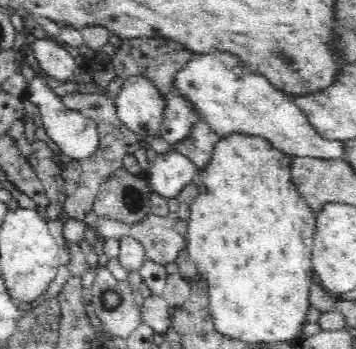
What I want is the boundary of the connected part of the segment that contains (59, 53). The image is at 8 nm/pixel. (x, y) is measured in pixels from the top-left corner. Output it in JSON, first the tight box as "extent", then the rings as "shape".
{"extent":[32,37,77,82],"shape":[[[48,37],[34,40],[32,49],[39,67],[46,75],[60,82],[68,82],[74,78],[77,63],[70,48]]]}

